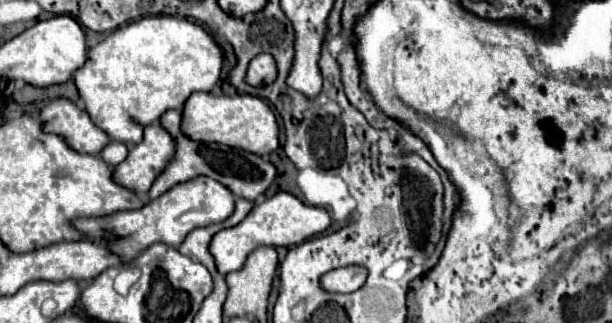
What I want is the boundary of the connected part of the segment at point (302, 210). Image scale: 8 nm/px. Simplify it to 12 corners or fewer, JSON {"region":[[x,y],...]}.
{"region":[[290,193],[254,205],[218,231],[210,253],[222,275],[260,245],[298,245],[326,231],[326,209]]}

